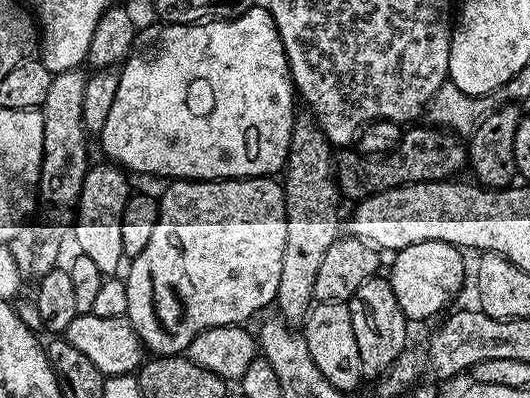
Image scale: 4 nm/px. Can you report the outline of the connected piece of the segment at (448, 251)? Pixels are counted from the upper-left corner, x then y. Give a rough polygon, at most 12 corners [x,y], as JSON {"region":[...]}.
{"region":[[461,247],[395,251],[390,281],[405,318],[443,315],[464,286]]}

